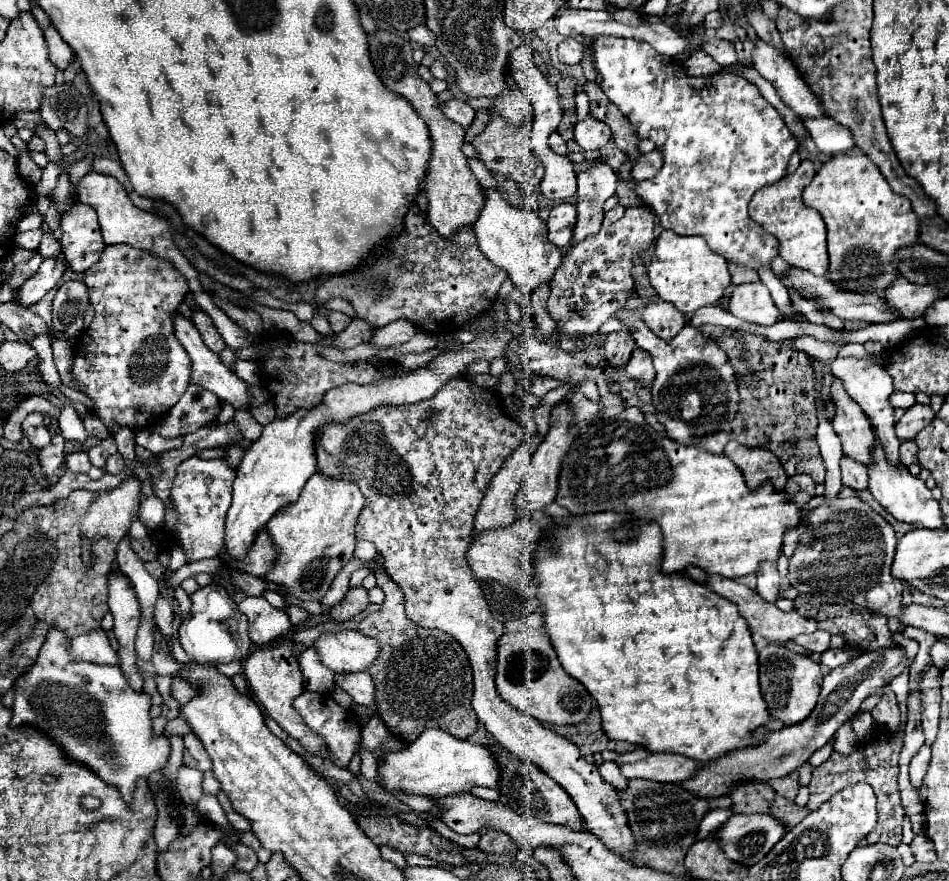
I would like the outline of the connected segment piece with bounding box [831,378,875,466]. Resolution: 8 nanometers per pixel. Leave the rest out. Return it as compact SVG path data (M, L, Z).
M837 378L833 380L831 394L837 408L833 428L835 434L841 438L843 454L857 460L859 464L871 464L871 450L875 446L875 438L867 416L863 414L863 410L859 410L857 402L847 396L843 384Z

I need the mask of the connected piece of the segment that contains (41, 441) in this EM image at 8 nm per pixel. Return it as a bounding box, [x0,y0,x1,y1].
[23,412,51,448]

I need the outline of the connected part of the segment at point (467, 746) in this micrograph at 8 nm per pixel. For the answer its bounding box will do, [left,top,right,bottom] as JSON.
[379,730,501,796]

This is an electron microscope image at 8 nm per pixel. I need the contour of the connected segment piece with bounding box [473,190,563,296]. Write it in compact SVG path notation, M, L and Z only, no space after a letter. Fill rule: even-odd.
M487 190L485 206L473 224L481 252L499 268L503 268L513 280L515 288L523 296L533 294L541 284L551 282L551 276L563 262L561 250L547 240L547 226L537 214L523 212L507 204L497 190Z

